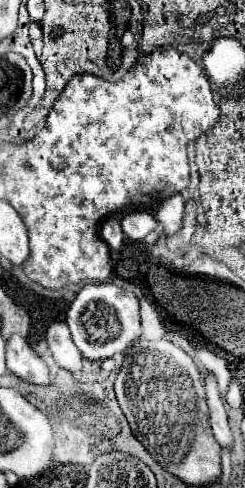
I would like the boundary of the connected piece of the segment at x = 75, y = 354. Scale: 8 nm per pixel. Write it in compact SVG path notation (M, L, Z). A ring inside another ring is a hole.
M54 321L50 323L48 331L46 331L46 341L52 349L52 355L54 355L54 361L70 371L70 373L78 373L82 371L82 355L80 351L74 347L72 339L70 339L70 331L66 327L64 321Z

